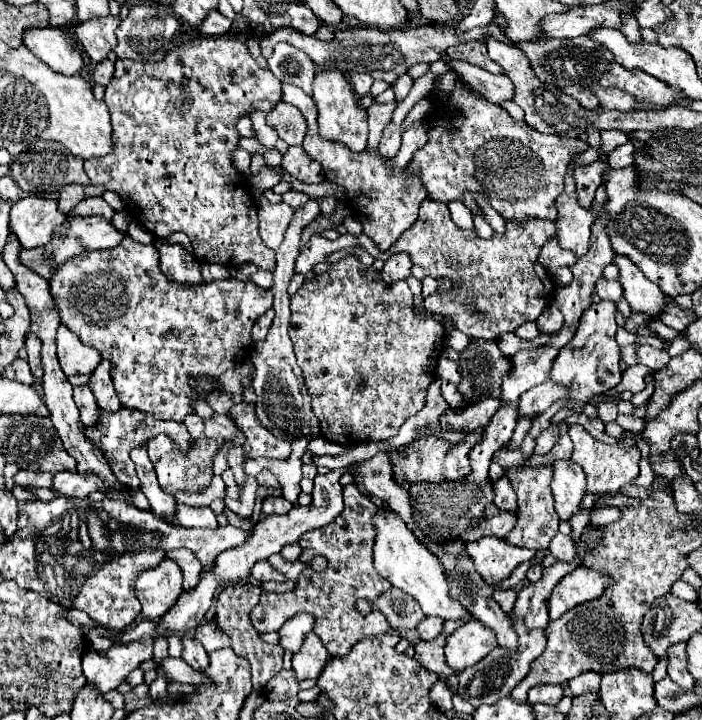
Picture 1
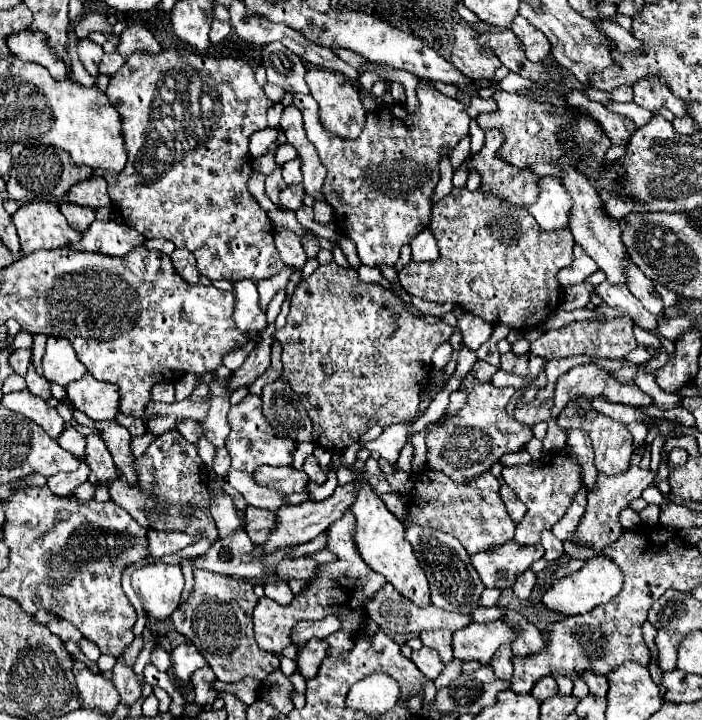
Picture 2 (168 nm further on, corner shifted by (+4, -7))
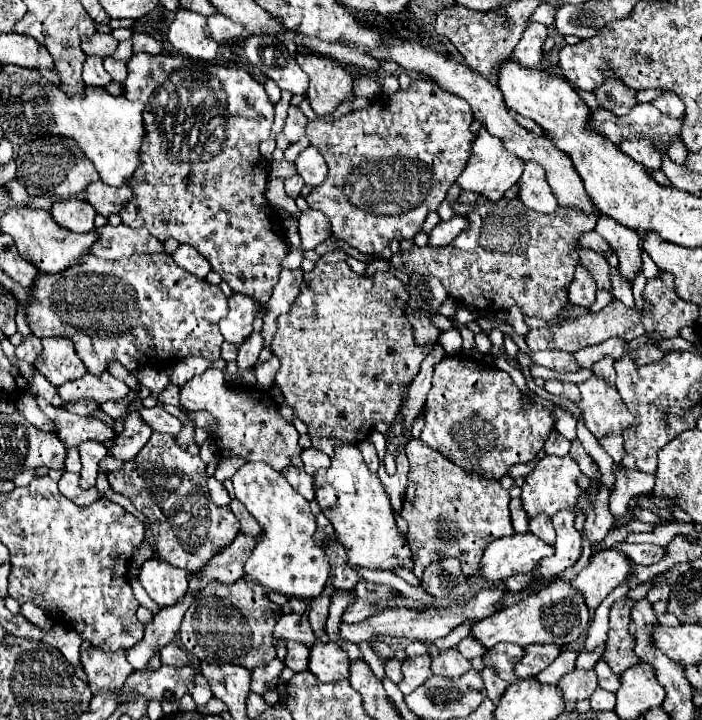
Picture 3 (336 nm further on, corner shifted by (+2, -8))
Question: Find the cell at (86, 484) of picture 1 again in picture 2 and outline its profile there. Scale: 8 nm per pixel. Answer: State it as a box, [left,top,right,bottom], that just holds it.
[105,480,155,530]

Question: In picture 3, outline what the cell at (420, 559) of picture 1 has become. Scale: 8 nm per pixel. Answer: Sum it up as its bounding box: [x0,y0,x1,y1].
[315,445,413,571]

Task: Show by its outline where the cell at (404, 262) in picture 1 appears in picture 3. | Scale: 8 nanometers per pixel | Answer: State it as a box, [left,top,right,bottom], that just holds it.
[427,217,467,247]

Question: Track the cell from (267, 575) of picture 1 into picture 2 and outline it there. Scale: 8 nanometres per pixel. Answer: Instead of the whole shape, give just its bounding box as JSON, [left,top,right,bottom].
[265,578,293,606]

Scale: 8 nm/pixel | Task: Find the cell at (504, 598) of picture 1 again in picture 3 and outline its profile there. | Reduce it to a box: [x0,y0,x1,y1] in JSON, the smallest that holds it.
[515,645,559,677]

